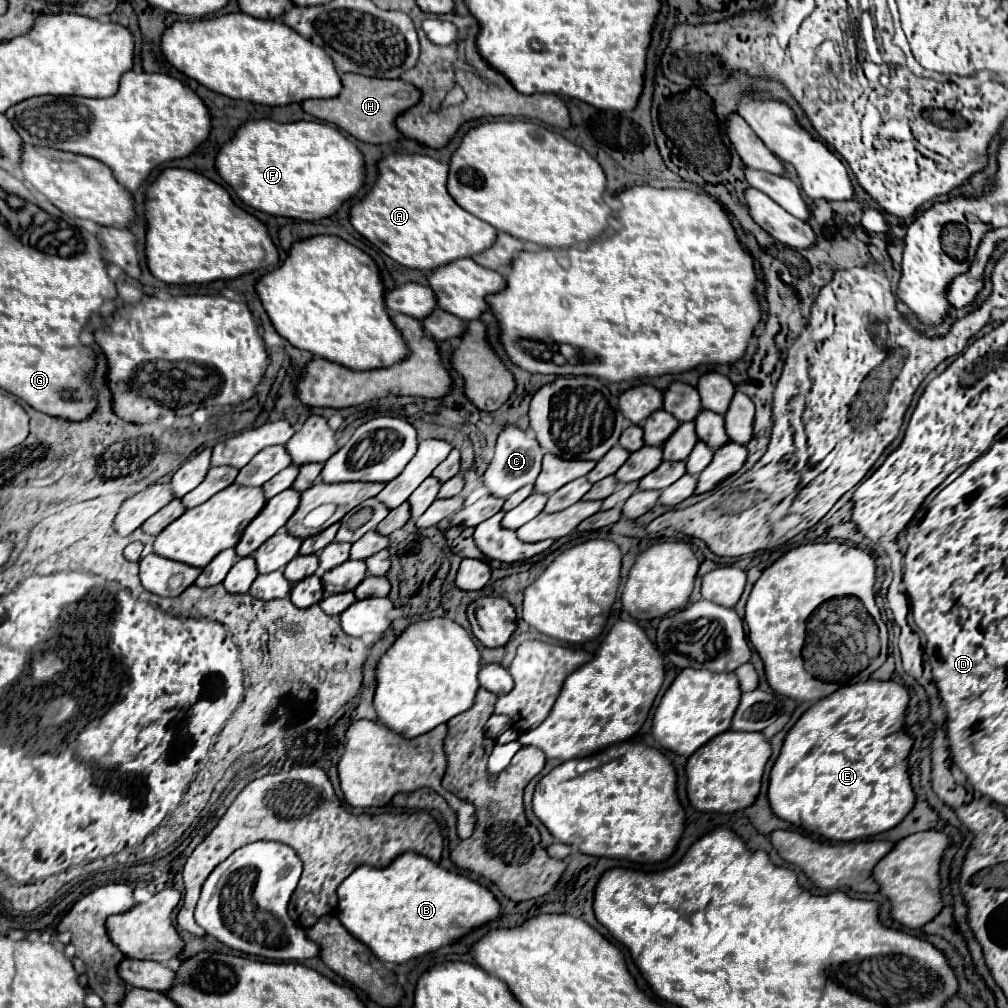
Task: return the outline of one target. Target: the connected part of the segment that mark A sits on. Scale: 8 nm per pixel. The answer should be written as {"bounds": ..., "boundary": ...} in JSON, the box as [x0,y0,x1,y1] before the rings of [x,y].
{"bounds":[351,155,497,273],"boundary":[[[389,155],[379,161],[379,179],[371,193],[363,197],[351,209],[351,225],[379,247],[385,255],[397,261],[403,267],[431,273],[437,267],[453,263],[463,257],[475,257],[477,253],[489,249],[497,239],[497,229],[477,219],[475,215],[463,211],[447,191],[447,173],[449,167],[441,161],[435,161],[425,155]]]}

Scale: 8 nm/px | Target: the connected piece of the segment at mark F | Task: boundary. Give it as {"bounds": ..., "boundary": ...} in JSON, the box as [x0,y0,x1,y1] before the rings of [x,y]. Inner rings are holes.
{"bounds":[217,121,365,221],"boundary":[[[247,121],[219,151],[217,171],[245,205],[299,221],[335,215],[365,185],[363,153],[335,125],[319,121]]]}

